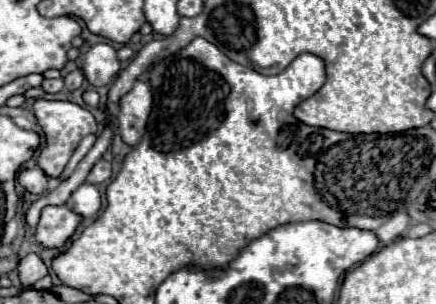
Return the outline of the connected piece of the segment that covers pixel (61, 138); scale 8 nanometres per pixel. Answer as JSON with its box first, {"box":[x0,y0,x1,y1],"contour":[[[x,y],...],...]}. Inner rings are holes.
{"box":[34,99,96,179],"contour":[[[38,99],[34,103],[34,115],[36,115],[36,121],[38,125],[42,127],[44,135],[46,135],[46,147],[40,151],[40,157],[38,157],[38,165],[40,169],[48,175],[48,177],[54,177],[58,179],[66,167],[66,163],[70,161],[74,149],[78,147],[78,143],[90,135],[90,133],[96,133],[96,119],[94,115],[76,105],[76,103],[70,103],[70,101],[44,101],[44,99]]]}

